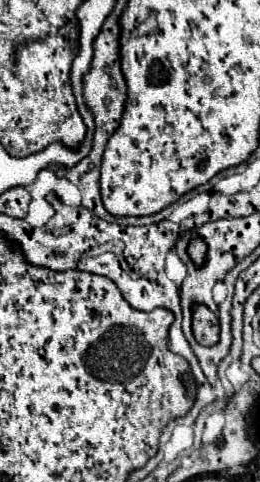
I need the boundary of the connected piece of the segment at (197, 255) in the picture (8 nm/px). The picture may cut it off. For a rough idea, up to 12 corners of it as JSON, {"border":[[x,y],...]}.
{"border":[[191,238],[187,254],[195,266],[203,266],[207,246],[203,238]]}

